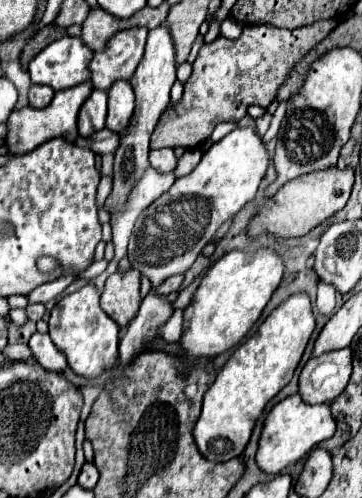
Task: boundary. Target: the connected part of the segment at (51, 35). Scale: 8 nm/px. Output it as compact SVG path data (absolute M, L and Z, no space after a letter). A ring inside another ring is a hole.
M55 24L43 26L43 28L37 32L37 36L35 36L33 40L29 40L29 44L25 46L25 50L23 50L23 54L21 54L21 64L23 64L23 68L27 68L27 64L31 62L33 56L37 56L43 48L47 48L51 42L55 42L55 40L59 40L59 38L63 38L63 36L67 36L67 30L65 30L65 28L57 28Z

